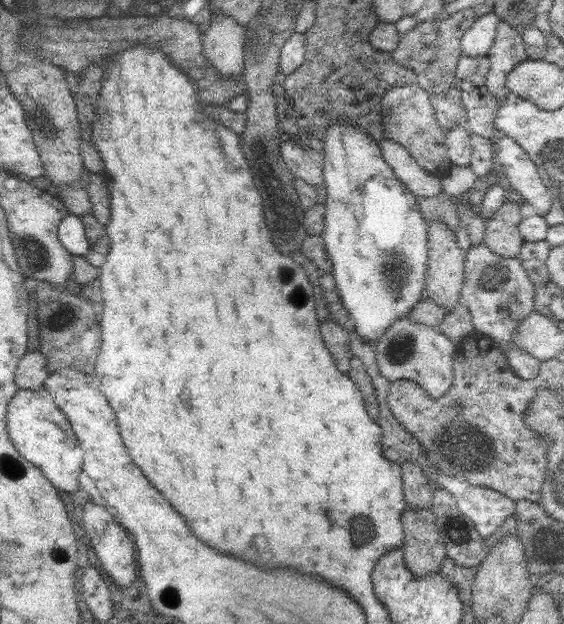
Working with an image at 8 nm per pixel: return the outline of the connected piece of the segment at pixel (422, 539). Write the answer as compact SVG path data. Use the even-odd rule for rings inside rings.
M405 508L401 514L403 524L403 560L415 578L435 574L441 570L441 562L447 558L445 544L435 526L433 510Z

